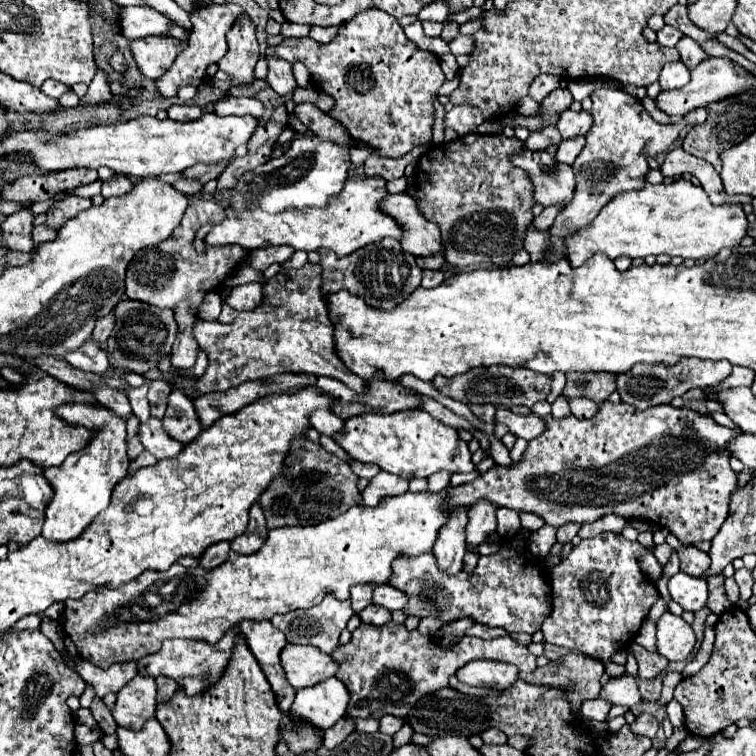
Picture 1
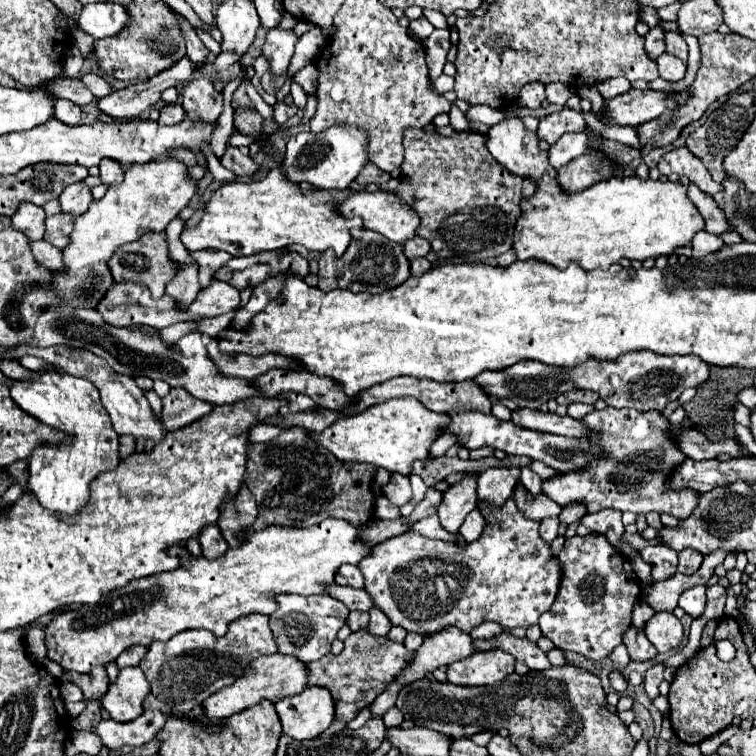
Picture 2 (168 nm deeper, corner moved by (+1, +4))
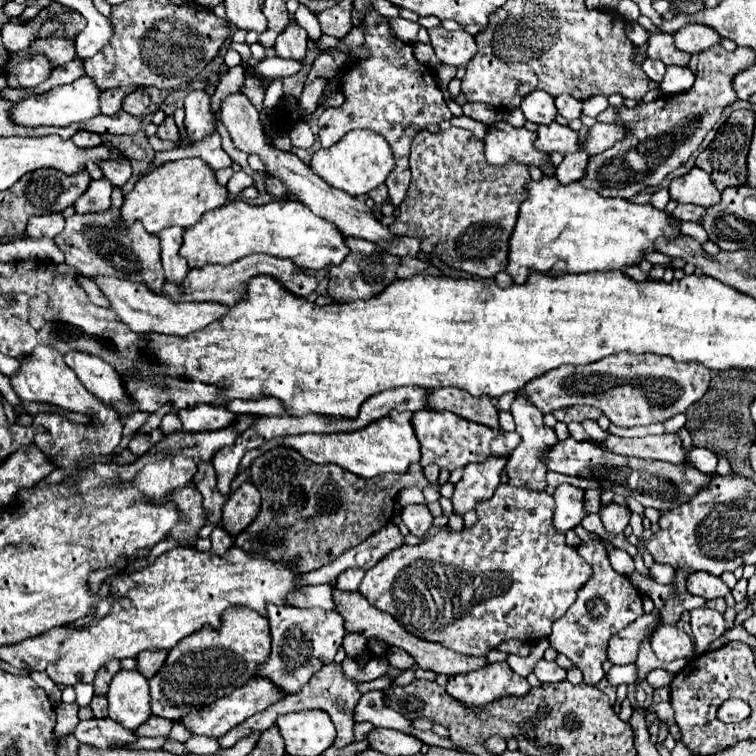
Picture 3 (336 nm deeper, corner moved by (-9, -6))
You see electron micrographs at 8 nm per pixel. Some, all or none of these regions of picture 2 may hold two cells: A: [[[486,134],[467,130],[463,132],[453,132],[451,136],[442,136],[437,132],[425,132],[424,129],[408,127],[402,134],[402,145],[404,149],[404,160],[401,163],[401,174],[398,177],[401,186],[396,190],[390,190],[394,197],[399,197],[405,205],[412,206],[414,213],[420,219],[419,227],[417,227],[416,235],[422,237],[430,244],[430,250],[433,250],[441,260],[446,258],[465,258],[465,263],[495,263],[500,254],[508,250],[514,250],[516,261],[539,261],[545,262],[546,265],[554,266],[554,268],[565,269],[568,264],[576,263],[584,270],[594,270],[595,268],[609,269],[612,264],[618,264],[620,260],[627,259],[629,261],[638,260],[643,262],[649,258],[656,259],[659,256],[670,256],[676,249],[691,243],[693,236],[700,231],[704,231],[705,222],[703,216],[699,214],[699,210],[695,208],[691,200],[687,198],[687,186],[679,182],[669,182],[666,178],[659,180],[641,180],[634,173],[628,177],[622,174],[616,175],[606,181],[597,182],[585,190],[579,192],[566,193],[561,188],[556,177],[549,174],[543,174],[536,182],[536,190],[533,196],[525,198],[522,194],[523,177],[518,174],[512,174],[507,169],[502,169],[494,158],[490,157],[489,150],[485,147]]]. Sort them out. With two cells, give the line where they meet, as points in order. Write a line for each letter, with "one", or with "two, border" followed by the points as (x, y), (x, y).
A: two, border (524, 197), (519, 202), (520, 212), (516, 217), (513, 227), (512, 249)

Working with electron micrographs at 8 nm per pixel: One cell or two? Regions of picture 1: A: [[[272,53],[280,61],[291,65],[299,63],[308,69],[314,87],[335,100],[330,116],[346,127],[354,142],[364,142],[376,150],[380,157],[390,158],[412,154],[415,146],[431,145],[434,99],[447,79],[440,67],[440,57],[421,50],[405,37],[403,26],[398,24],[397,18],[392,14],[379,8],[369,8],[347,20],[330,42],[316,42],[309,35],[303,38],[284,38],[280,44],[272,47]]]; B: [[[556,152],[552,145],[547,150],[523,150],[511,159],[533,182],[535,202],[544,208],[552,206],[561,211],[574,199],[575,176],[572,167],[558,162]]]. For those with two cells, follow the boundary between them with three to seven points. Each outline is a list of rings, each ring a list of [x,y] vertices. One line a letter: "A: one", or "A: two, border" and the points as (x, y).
A: one
B: one

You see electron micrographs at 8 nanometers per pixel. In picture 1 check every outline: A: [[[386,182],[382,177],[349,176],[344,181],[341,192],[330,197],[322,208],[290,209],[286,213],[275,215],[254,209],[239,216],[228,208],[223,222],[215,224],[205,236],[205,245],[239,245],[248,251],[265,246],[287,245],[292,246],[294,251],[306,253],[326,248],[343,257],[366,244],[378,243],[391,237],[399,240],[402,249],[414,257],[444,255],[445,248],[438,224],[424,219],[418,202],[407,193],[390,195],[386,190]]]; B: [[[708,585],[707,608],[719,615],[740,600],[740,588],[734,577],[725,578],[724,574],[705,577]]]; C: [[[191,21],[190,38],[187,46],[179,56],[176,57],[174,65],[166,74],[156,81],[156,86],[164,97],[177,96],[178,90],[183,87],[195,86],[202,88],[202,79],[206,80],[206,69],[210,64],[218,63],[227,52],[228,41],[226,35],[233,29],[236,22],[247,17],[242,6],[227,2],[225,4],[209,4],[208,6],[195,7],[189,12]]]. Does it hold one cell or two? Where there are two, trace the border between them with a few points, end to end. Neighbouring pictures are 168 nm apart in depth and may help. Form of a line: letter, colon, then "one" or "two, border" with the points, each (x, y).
A: two, border (389, 196), (381, 202), (381, 207), (400, 223), (403, 230), (400, 240)
B: two, border (725, 578), (723, 580), (723, 591), (731, 604)
C: one

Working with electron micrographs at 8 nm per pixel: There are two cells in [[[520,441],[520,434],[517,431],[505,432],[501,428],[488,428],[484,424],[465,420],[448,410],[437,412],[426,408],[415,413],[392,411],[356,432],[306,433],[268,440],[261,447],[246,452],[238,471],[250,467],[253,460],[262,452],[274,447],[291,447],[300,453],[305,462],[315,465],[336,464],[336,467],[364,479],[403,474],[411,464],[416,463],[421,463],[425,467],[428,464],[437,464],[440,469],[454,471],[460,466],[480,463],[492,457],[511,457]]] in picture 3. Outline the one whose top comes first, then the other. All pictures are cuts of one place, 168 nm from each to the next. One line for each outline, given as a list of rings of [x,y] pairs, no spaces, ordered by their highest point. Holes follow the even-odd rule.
[[[418,410],[412,416],[412,424],[421,444],[421,465],[426,467],[428,464],[437,464],[440,469],[448,471],[454,471],[460,466],[465,467],[467,464],[480,463],[492,457],[511,457],[511,453],[521,441],[517,431],[505,432],[501,428],[488,428],[484,424],[465,420],[448,410]]]
[[[392,411],[389,415],[374,420],[356,432],[340,432],[335,434],[298,434],[268,440],[261,447],[246,452],[240,462],[238,471],[243,471],[251,466],[251,463],[262,452],[274,447],[291,447],[298,451],[305,462],[315,465],[336,464],[336,467],[349,471],[352,475],[361,476],[364,479],[374,479],[375,476],[388,474],[403,474],[407,472],[411,464],[420,463],[421,444],[415,435],[412,424],[414,413]]]

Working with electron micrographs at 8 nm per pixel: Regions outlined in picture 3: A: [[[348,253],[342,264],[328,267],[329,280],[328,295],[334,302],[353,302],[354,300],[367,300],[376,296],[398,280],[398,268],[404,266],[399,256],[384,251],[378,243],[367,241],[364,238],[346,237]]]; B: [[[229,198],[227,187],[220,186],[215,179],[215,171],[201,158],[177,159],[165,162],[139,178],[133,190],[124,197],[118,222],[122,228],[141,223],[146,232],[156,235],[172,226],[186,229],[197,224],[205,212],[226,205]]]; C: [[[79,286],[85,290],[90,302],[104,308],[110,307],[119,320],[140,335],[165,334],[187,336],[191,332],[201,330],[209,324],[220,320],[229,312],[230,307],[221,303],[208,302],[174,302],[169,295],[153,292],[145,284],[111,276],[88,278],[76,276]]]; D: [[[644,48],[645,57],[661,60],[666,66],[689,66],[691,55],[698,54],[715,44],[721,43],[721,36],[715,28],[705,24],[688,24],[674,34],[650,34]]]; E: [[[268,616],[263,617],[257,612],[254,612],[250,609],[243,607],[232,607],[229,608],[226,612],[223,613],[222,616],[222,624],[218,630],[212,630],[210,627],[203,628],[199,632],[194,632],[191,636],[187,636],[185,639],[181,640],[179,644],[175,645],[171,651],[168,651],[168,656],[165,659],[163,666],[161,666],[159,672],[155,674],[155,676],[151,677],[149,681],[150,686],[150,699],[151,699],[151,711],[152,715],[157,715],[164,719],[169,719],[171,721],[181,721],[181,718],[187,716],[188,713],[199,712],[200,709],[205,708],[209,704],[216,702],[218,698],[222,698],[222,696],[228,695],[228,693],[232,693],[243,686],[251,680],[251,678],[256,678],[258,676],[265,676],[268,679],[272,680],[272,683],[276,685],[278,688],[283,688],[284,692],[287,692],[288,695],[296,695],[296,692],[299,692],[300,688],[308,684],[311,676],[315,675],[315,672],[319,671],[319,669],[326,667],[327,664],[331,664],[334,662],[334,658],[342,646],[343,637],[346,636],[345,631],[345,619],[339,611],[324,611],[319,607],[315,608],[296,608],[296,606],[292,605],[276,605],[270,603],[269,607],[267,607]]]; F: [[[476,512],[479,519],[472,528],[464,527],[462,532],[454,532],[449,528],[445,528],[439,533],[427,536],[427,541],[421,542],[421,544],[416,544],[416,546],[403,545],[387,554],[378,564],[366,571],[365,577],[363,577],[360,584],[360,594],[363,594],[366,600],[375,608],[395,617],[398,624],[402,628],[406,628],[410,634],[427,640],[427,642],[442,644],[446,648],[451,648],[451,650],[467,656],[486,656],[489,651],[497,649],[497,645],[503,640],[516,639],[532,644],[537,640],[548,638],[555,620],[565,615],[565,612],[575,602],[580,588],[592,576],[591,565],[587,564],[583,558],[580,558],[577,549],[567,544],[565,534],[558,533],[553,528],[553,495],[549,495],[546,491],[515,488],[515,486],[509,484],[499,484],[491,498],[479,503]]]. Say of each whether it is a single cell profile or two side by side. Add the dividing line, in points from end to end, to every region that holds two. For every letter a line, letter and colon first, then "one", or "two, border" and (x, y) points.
A: one
B: one
C: two, border (92, 279), (108, 300), (110, 306)
D: two, border (673, 34), (674, 44), (691, 54)
E: two, border (267, 617), (271, 639), (270, 654), (258, 667), (258, 674)
F: one

